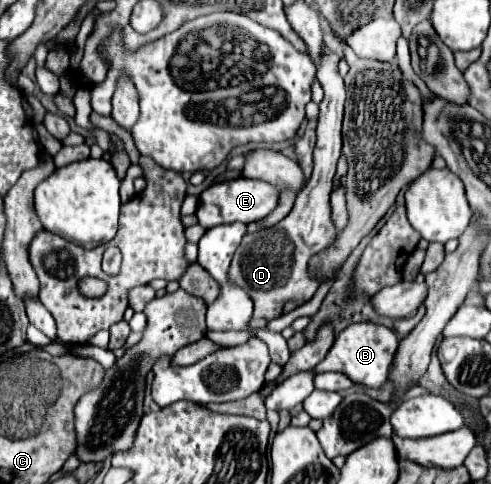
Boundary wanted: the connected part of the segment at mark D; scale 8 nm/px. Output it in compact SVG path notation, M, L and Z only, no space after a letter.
M324 48L318 62L318 74L324 88L324 100L320 102L318 128L316 128L316 148L314 148L314 172L306 186L298 192L292 212L272 228L246 234L238 246L232 266L230 280L244 288L254 300L254 318L278 318L304 302L308 302L320 286L320 280L310 274L312 256L328 250L336 242L336 226L332 222L330 192L334 184L336 162L342 150L342 114L344 114L344 82L338 74L338 56Z

